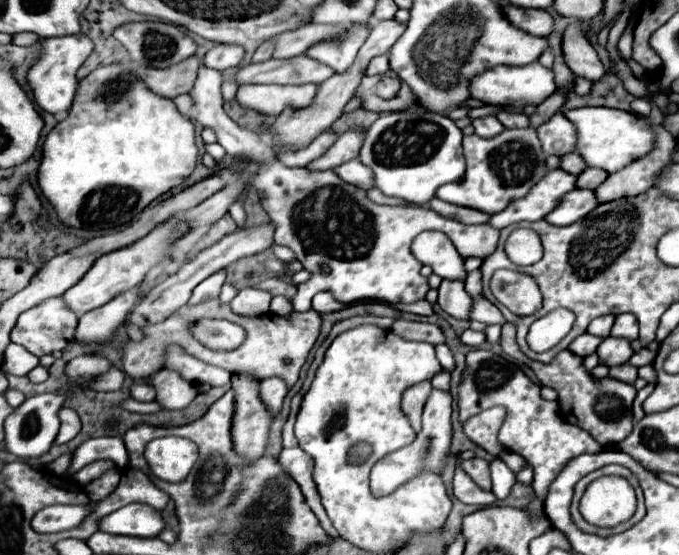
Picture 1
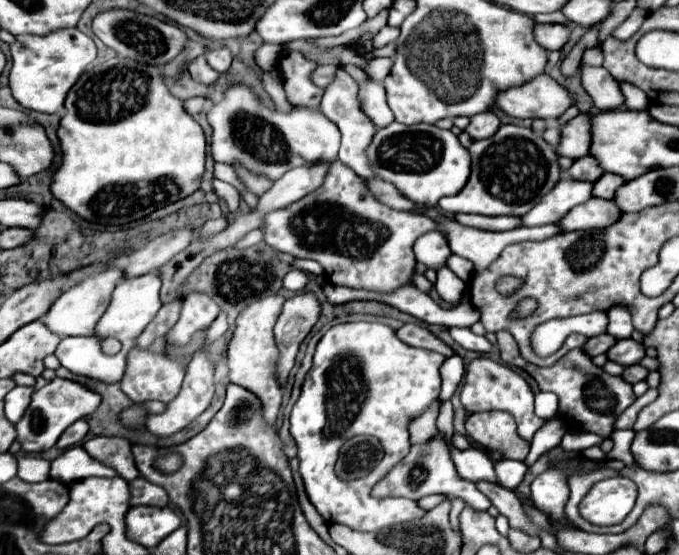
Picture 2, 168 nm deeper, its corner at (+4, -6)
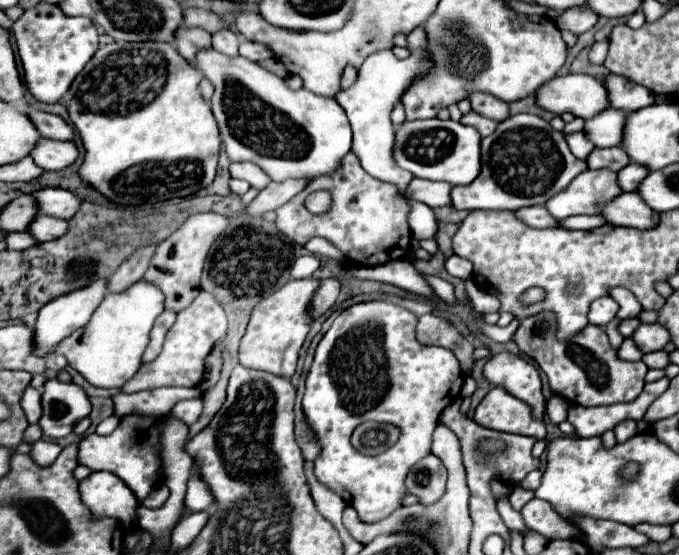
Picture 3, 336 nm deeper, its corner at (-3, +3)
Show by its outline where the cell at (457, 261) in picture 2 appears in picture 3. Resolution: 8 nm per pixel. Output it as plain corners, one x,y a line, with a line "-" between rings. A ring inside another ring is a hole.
452,254
448,260
446,260
446,270
456,276
456,278
462,278
462,280
468,280
472,276
472,262

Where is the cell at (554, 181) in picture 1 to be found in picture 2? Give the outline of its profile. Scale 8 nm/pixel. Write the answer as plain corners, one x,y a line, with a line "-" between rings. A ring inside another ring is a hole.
573,177
561,179
557,187
545,195
541,203
529,211
529,215
523,215
523,225
525,227
535,227
535,225
549,225
549,223
559,223
573,207
589,201
593,197
593,183
589,181
577,181

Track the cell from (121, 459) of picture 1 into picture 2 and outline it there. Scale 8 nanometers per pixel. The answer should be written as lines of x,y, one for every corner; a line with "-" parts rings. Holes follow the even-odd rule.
93,437
87,443
83,443
83,447
95,459
99,459
107,465
113,465
113,469
117,469
119,477
123,477
125,481
139,477
139,471
133,463
133,455
131,455
131,443
127,439
123,439
123,437

